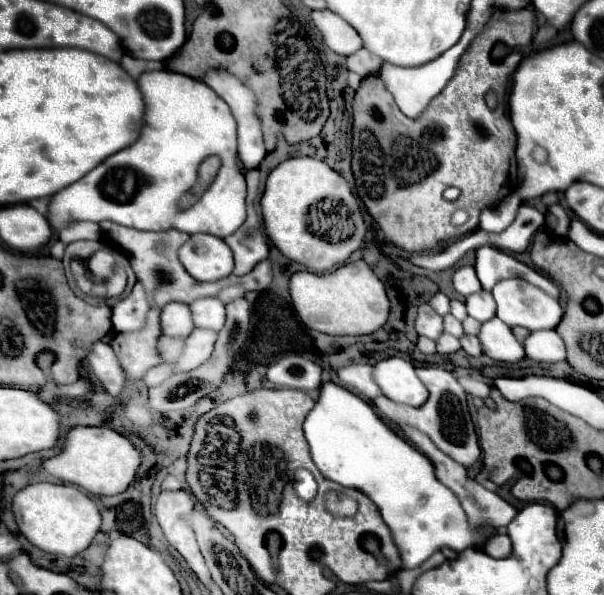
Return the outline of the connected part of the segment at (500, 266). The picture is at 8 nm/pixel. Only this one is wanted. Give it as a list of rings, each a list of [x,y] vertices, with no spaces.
[[[484,244],[476,250],[474,268],[476,268],[478,280],[484,290],[492,290],[494,284],[500,280],[522,278],[522,280],[528,280],[530,284],[538,286],[540,290],[548,292],[548,296],[556,298],[556,284],[550,282],[550,278],[546,278],[544,274],[536,272],[534,268],[530,268],[526,264],[520,264],[518,260],[514,260],[512,256],[504,254],[502,250],[498,250],[490,244]]]

